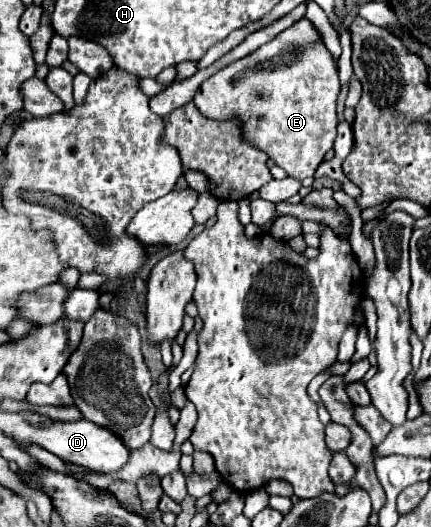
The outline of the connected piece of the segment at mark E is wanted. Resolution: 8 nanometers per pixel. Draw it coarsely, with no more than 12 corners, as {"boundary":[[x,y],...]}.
{"boundary":[[297,21],[199,85],[289,177],[337,135],[339,77]]}

